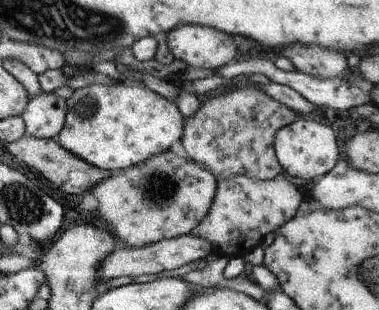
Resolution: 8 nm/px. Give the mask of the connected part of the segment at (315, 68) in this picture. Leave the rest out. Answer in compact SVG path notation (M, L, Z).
M289 46L283 54L273 54L274 57L277 55L289 58L295 65L295 70L320 79L334 79L335 77L344 79L352 70L347 63L347 56L329 52L329 50L321 50L319 46Z

